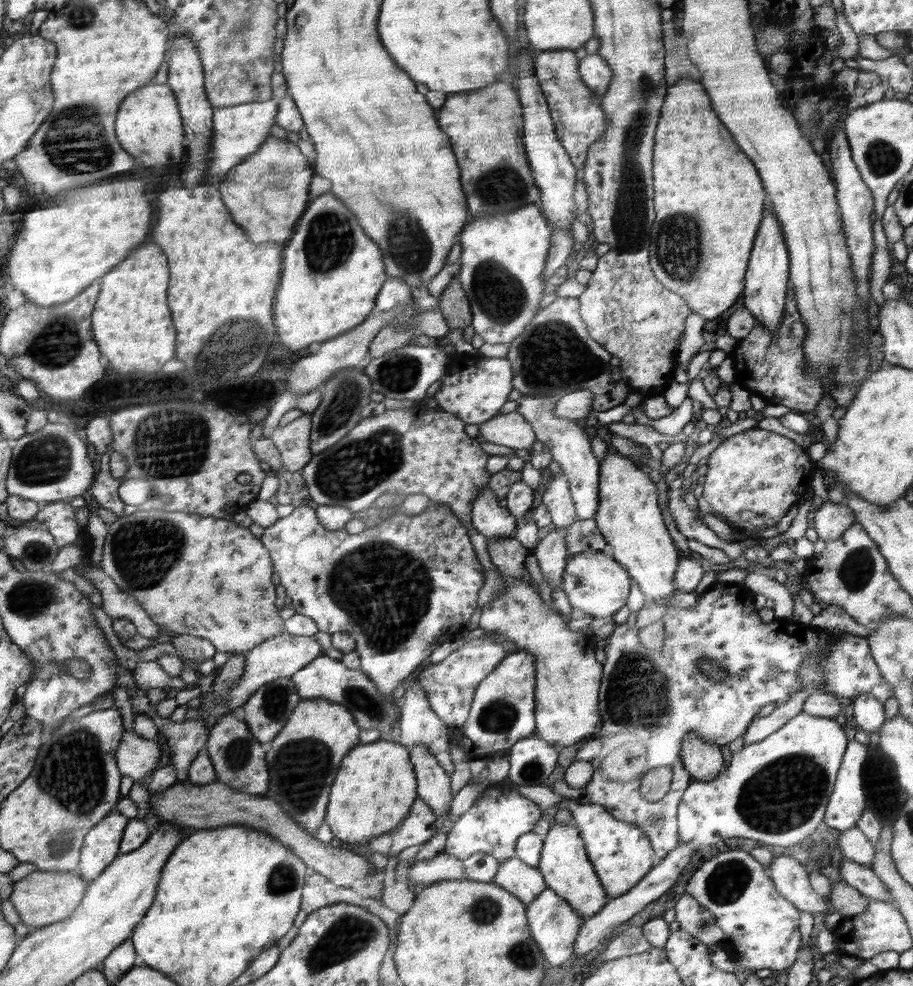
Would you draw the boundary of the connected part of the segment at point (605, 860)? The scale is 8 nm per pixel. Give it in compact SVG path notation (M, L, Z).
M572 799L562 800L556 808L572 811L574 825L581 830L587 854L604 884L606 894L612 899L628 893L651 872L654 865L654 846L651 845L649 836L636 823L616 818L605 806L580 805Z

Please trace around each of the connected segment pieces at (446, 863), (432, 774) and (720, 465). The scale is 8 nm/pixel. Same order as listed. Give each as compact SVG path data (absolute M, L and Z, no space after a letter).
M442 852L432 859L415 861L408 869L408 880L412 888L425 888L442 880L465 879L463 861Z
M421 744L411 746L410 749L414 771L417 777L418 797L428 803L428 806L432 808L436 818L438 816L447 815L453 799L452 791L450 790L450 777L440 768L440 764L438 764L434 755L431 755L431 752L425 749Z
M749 428L738 434L726 437L716 450L711 452L704 482L703 497L714 513L726 518L731 529L737 529L747 537L759 533L774 524L790 510L790 506L806 494L810 480L814 478L814 464L806 456L804 448L794 444L790 438L784 438L776 432L758 428Z

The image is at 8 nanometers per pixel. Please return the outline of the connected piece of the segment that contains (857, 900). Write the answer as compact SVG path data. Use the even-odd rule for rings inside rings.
M833 881L828 901L830 908L834 908L845 918L862 914L869 898L844 881Z

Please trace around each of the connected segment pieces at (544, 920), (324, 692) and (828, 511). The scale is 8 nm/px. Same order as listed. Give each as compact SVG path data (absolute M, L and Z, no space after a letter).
M547 886L544 892L528 905L527 918L531 934L545 958L544 962L548 962L552 970L560 969L560 964L564 964L570 958L572 950L575 950L575 942L584 923L583 916L575 911L566 899L559 897L555 890Z
M325 654L315 658L302 670L294 673L291 678L297 687L297 693L302 699L328 699L329 701L344 705L350 710L364 728L378 729L383 736L388 736L392 724L400 718L401 711L393 704L388 696L381 694L376 683L359 668L350 668L338 659L332 659Z
M831 501L821 503L815 510L814 530L820 540L838 540L850 526L856 524L855 516L848 506Z

